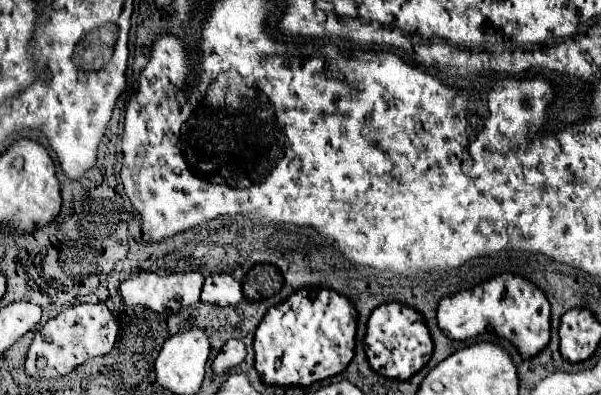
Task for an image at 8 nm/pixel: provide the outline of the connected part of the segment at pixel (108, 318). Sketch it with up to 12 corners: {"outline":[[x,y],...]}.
{"outline":[[104,301],[72,305],[34,333],[40,379],[108,353],[118,323]]}

